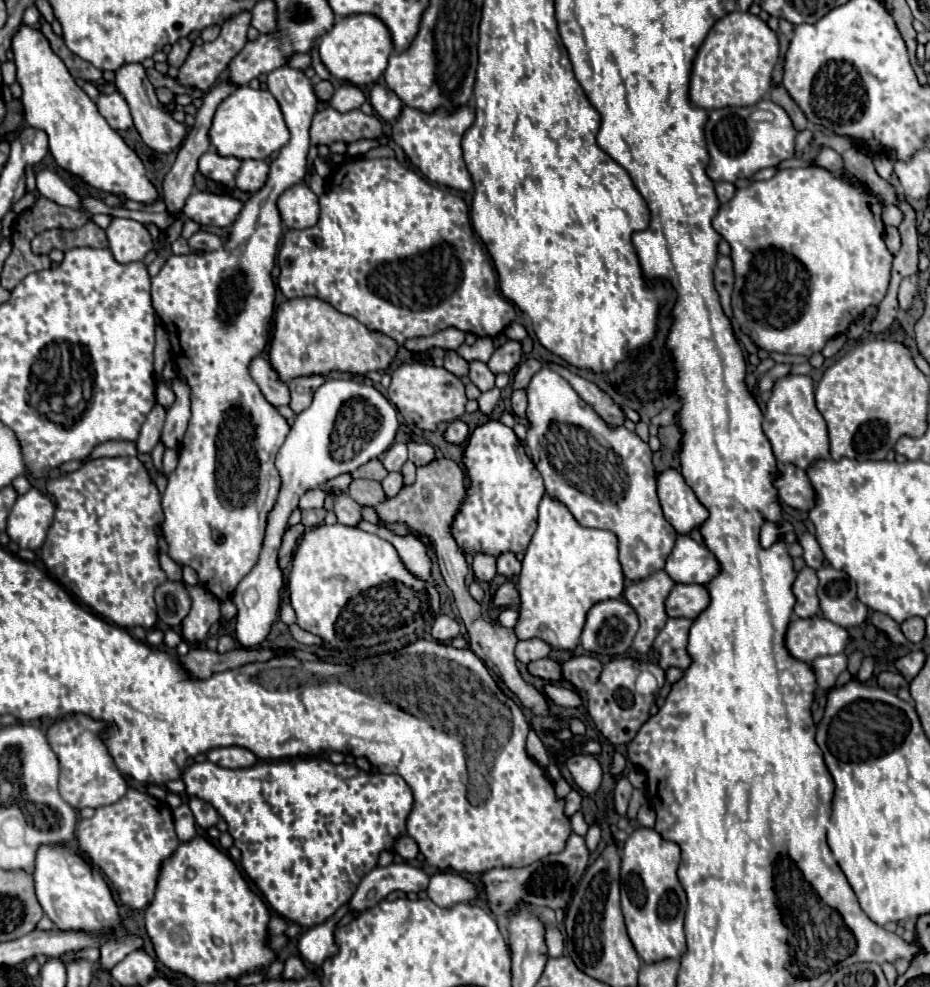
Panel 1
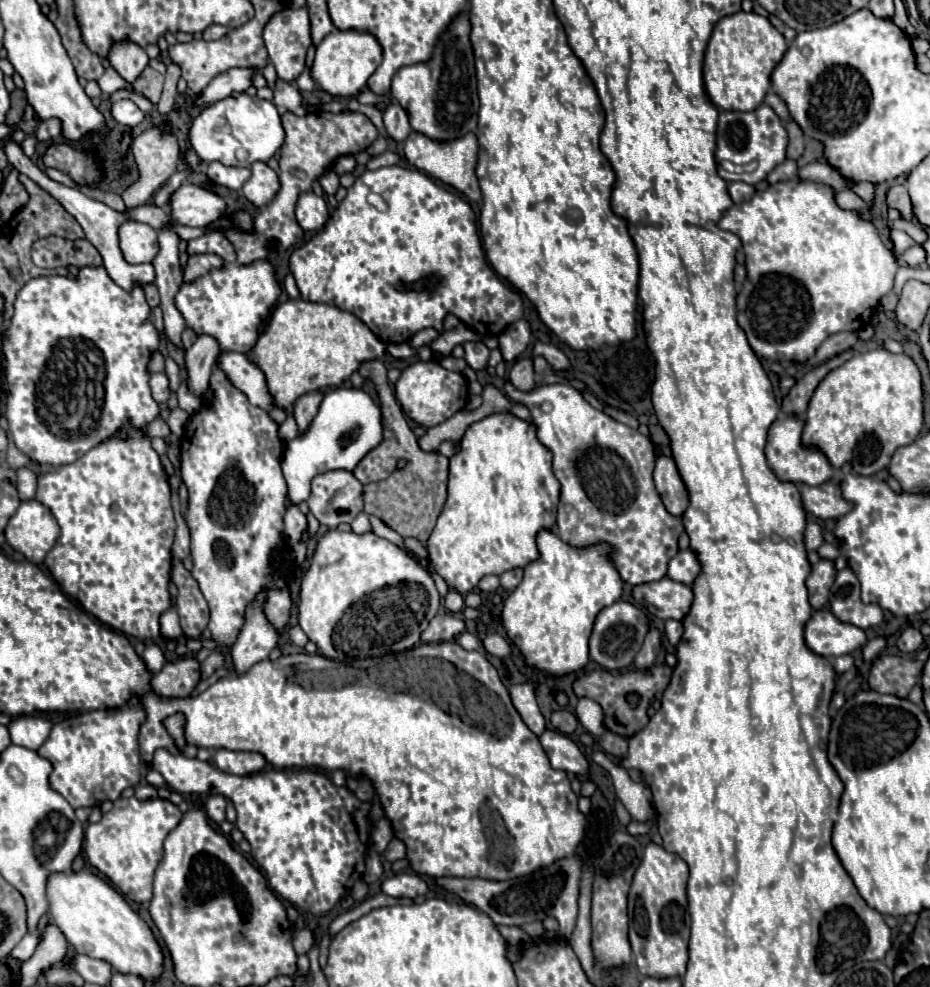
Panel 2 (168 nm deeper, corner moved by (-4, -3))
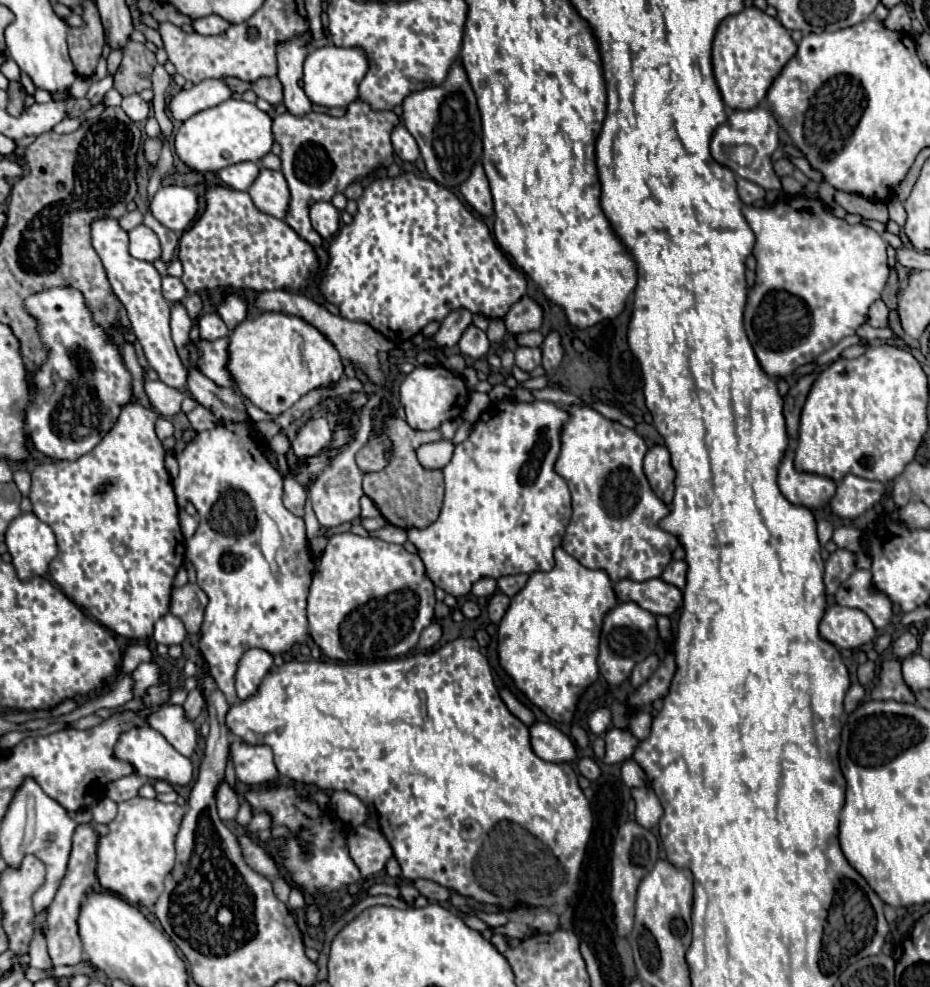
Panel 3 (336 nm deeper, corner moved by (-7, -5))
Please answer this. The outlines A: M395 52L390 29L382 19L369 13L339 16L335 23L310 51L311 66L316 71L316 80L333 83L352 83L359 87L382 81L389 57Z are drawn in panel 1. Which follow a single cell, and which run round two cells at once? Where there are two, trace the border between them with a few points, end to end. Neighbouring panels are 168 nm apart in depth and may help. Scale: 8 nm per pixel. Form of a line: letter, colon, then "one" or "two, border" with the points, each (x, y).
A: two, border (317, 47), (319, 59), (329, 72), (332, 80)

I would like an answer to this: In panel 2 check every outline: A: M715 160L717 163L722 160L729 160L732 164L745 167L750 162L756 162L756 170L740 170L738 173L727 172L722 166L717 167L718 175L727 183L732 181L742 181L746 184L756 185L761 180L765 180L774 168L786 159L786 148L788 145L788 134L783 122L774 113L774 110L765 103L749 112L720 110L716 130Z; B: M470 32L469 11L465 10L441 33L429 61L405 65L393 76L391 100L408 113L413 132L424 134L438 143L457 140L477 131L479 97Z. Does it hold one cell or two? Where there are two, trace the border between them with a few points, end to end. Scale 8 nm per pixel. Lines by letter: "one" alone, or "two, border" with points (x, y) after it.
A: one
B: one

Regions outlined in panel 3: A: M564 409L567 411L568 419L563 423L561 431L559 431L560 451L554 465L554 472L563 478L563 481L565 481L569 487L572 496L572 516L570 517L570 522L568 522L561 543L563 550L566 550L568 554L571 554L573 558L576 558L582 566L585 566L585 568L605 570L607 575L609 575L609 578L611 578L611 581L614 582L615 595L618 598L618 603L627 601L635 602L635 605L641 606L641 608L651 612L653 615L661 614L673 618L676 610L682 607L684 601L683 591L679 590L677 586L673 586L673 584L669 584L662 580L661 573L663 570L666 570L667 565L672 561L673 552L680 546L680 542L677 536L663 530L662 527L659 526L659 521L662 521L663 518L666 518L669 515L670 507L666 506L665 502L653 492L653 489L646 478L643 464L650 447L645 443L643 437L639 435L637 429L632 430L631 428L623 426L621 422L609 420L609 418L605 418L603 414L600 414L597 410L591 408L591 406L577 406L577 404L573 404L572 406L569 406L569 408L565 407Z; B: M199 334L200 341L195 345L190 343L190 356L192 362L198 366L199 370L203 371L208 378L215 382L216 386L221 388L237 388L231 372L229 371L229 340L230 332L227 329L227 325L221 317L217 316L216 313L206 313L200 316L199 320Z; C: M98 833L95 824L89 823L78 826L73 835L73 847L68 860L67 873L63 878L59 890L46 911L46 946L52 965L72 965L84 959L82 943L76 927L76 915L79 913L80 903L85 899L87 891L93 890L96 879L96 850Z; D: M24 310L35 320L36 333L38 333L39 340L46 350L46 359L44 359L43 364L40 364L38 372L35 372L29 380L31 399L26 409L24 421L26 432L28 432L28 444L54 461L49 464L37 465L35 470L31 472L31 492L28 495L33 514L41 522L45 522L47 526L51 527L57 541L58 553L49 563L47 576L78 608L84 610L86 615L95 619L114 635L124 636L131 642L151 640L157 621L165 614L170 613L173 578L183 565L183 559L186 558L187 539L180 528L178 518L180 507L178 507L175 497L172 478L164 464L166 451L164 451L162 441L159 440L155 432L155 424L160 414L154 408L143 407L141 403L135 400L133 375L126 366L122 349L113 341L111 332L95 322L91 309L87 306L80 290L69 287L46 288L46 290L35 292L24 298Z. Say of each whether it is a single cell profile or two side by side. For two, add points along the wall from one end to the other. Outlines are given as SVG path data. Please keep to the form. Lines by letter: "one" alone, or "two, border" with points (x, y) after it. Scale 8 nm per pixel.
A: two, border (660, 577), (653, 577), (642, 581), (620, 579), (614, 583)
B: two, border (227, 337), (213, 340), (200, 340)
C: one
D: two, border (134, 400), (120, 411), (116, 422), (92, 449), (74, 461), (66, 459), (54, 461)

